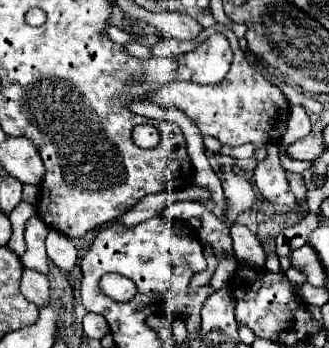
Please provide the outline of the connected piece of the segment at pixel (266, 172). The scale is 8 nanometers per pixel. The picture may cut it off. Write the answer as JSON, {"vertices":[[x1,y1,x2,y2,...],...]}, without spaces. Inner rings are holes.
{"vertices":[[272,142,266,147,267,158,261,160,253,172,255,186,263,194,265,200,269,200,273,204,283,204,283,206,295,210,299,206,299,202,295,200,295,194,291,192,291,188,287,184,285,168,281,166,281,160,279,160,281,143]]}

